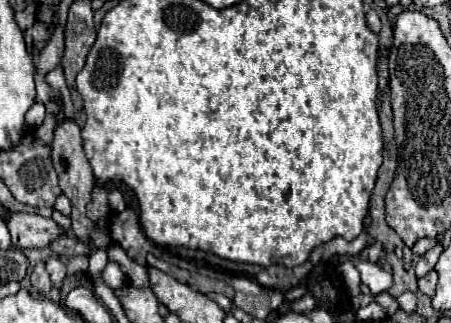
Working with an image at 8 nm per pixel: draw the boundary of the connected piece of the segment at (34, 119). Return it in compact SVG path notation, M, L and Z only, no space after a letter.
M35 102L32 109L26 113L26 125L28 127L38 127L46 116L46 109L42 103Z

